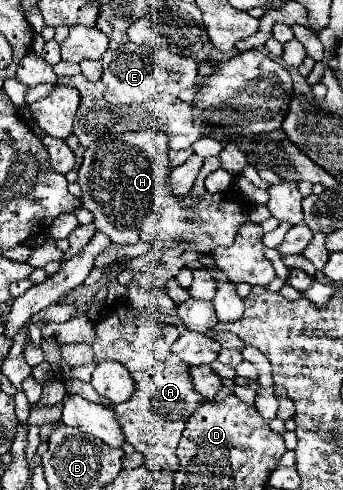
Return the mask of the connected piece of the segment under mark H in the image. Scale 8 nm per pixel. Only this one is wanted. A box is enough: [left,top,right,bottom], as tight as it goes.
[78,131,250,323]

